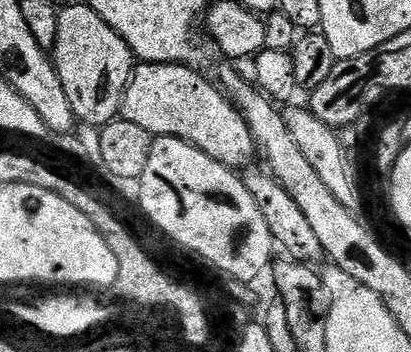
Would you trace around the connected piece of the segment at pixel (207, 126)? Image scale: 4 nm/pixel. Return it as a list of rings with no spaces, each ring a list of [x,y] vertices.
[[[139,62],[122,98],[120,115],[132,125],[140,125],[152,137],[167,135],[188,141],[231,169],[245,168],[245,163],[256,155],[246,118],[230,102],[230,96],[203,72],[183,67],[181,63]]]

